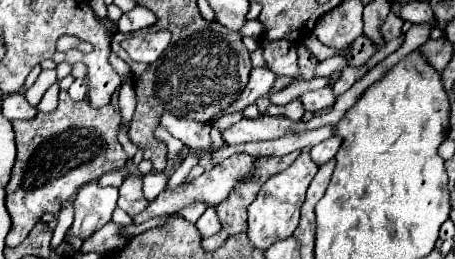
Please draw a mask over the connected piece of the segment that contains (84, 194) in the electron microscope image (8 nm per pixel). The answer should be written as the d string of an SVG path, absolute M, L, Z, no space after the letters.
M91 181L77 191L73 205L75 221L69 229L69 235L87 239L111 221L111 215L117 207L117 189L101 187L97 181Z

